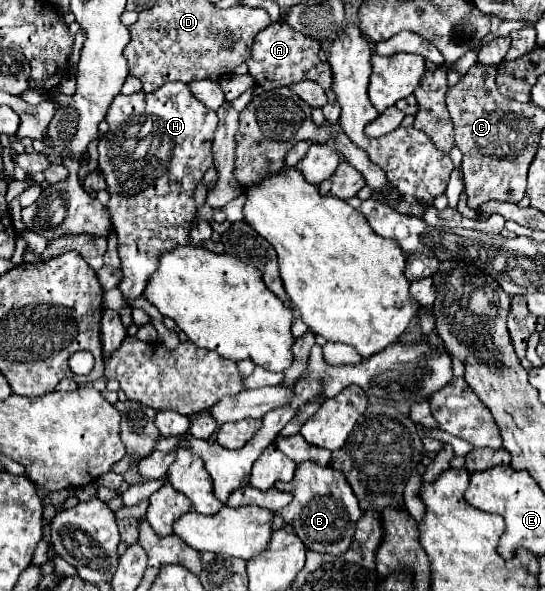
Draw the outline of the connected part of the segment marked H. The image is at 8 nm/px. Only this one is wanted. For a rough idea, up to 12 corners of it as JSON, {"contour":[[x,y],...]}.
{"contour":[[172,81],[98,141],[134,299],[188,243],[218,117]]}

